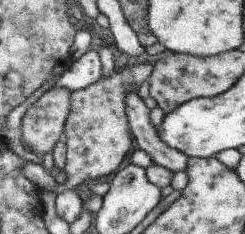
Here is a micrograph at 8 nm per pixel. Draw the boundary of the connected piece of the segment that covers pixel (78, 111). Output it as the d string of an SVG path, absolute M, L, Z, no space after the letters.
M143 63L129 68L113 71L108 78L101 78L97 84L85 88L85 90L73 91L71 98L71 114L67 119L65 137L67 138L67 166L65 166L66 179L57 185L42 187L44 190L54 192L56 195L65 190L81 186L88 180L99 180L99 177L109 176L121 168L121 162L133 148L134 141L131 138L132 128L127 116L127 94L135 92L145 84L155 70L155 64Z

